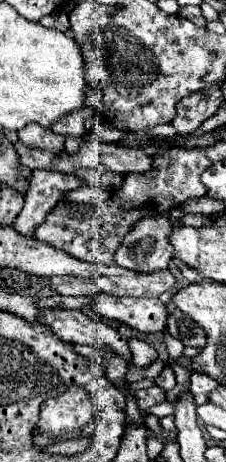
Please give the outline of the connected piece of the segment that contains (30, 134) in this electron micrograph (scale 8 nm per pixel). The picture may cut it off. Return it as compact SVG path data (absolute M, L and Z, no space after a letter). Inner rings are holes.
M37 124L25 126L19 132L19 142L25 142L25 146L29 148L39 148L39 150L53 152L53 154L59 154L63 150L63 136L53 134L51 130L37 126Z

